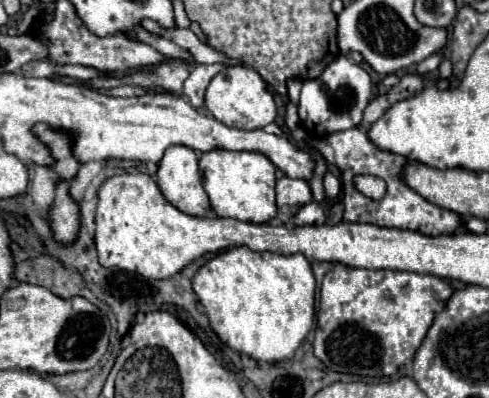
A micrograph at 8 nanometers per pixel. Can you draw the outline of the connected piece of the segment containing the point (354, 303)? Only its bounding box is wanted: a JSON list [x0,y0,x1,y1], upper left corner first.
[315,265,453,377]

